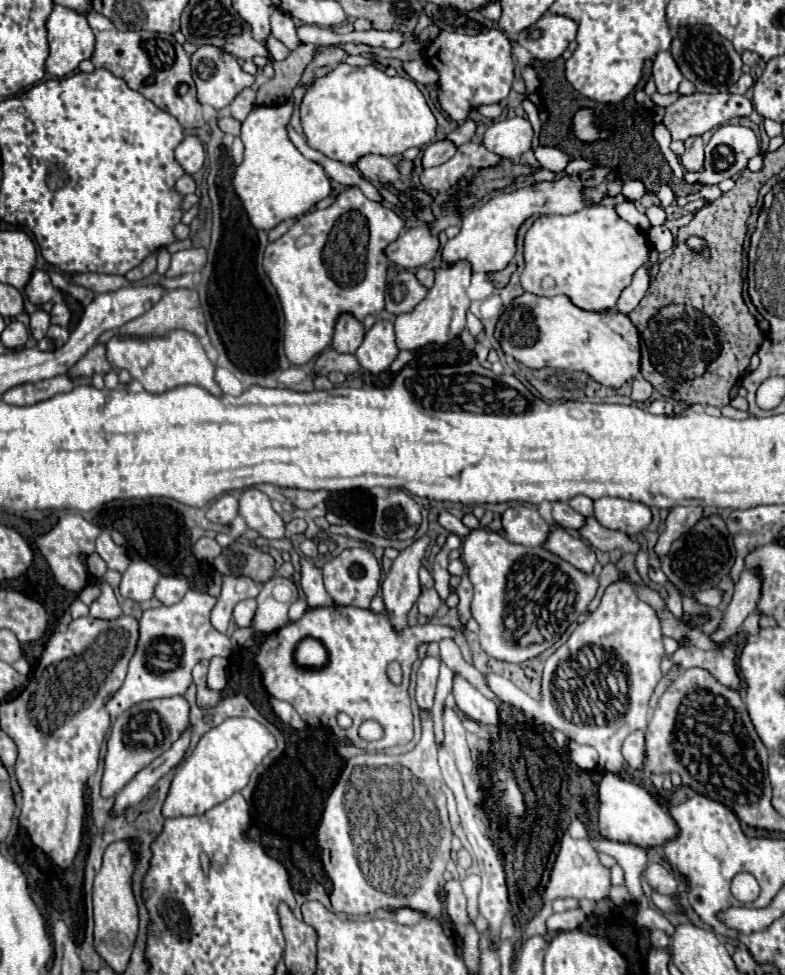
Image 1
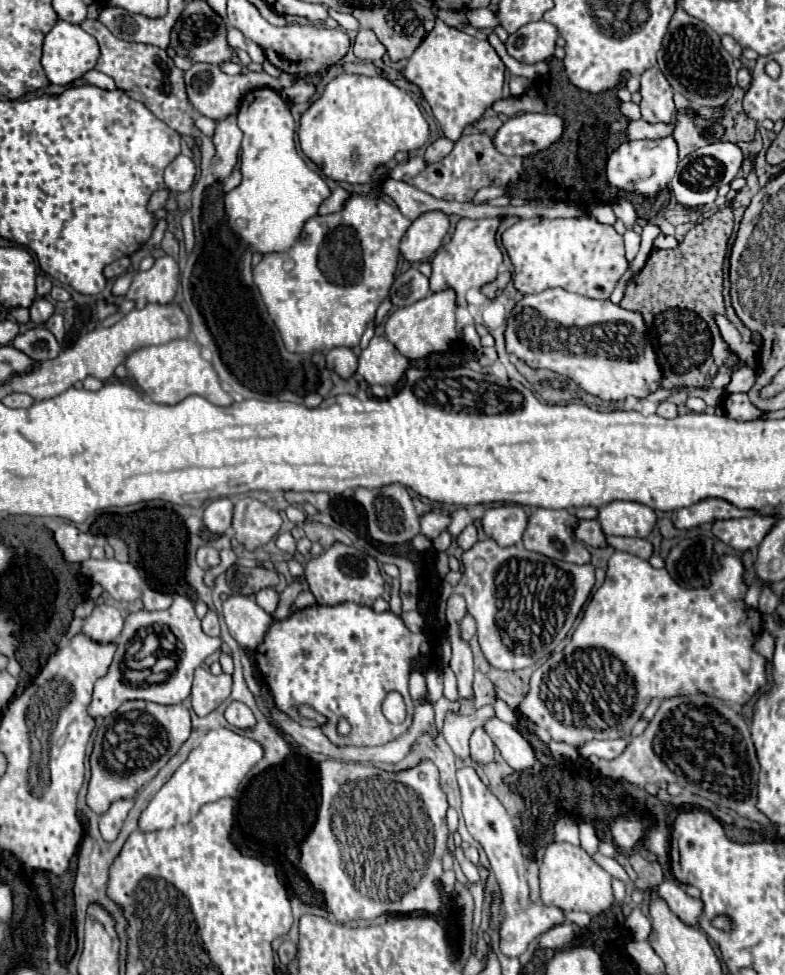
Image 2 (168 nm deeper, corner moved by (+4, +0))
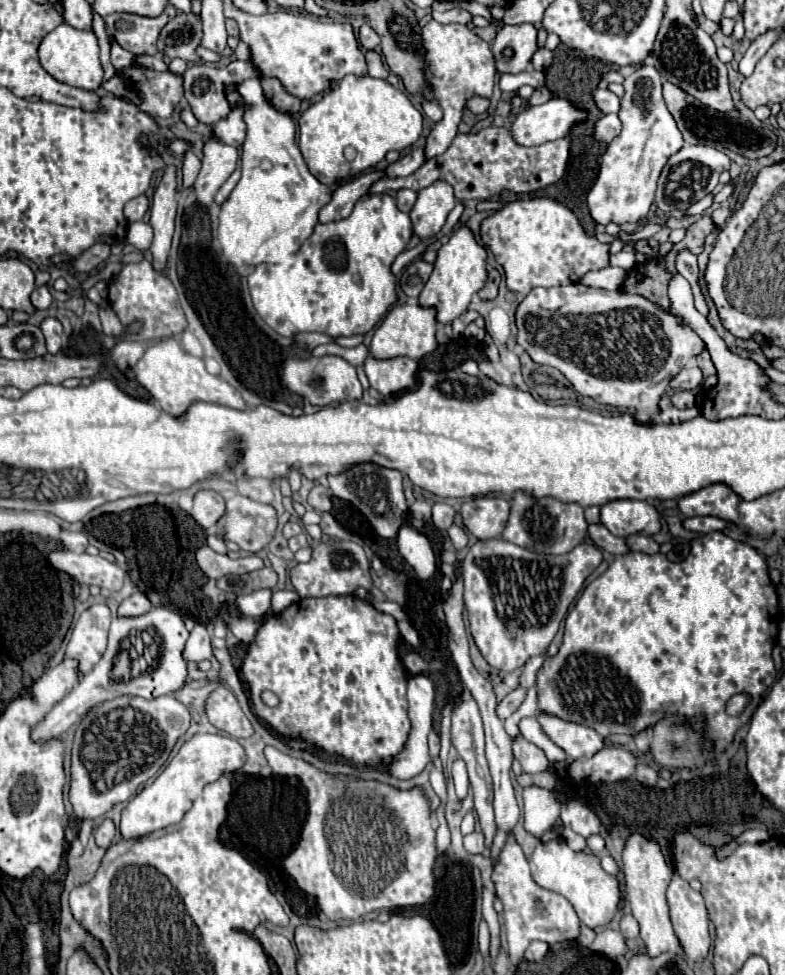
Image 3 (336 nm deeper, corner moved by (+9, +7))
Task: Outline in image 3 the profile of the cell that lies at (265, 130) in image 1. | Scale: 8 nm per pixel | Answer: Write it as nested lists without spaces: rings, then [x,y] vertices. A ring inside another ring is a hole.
[[[247,79],[239,85],[239,93],[243,95],[243,103],[249,105],[243,119],[247,123],[247,139],[241,151],[241,179],[233,189],[231,197],[221,205],[219,213],[219,229],[217,241],[221,251],[231,267],[241,265],[259,265],[259,263],[281,263],[289,255],[297,253],[299,247],[311,237],[313,227],[317,225],[317,213],[323,205],[331,201],[331,189],[317,181],[295,143],[295,123],[287,113],[277,111],[263,95],[261,81]]]

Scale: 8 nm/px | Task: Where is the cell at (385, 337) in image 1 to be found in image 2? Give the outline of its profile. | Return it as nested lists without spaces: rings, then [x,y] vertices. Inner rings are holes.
[[[374,336],[358,358],[358,374],[368,384],[384,384],[386,388],[396,386],[408,366],[410,360],[386,336]]]

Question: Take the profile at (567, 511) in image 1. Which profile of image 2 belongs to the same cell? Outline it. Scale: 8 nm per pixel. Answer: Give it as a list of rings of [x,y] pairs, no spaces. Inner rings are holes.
[[[578,520],[578,526],[574,530],[576,538],[588,546],[594,546],[594,548],[604,548],[604,532],[600,528],[600,522],[598,520]]]

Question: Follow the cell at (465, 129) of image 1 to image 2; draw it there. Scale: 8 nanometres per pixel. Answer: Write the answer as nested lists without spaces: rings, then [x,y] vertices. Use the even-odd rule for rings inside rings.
[[[442,136],[442,138],[438,138],[436,142],[432,142],[432,144],[426,148],[424,160],[426,160],[428,164],[434,164],[436,160],[442,160],[444,156],[448,156],[448,154],[452,152],[452,148],[454,148],[454,142]]]

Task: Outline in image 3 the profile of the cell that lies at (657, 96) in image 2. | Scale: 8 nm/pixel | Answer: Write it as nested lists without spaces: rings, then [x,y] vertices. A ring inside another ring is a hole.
[[[641,65],[639,69],[631,71],[625,81],[625,95],[621,97],[621,133],[611,141],[607,151],[601,159],[601,169],[597,175],[595,185],[587,195],[587,207],[593,221],[607,223],[637,223],[647,217],[649,207],[655,197],[657,179],[661,169],[665,167],[667,159],[683,147],[681,131],[671,117],[663,93],[661,93],[661,75],[651,65]],[[643,155],[643,157],[641,157]],[[647,155],[647,157],[645,157]]]

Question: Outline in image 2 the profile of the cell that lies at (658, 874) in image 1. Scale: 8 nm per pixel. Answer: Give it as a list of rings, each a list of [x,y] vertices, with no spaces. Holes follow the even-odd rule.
[[[662,880],[656,886],[658,896],[668,904],[668,908],[686,924],[696,926],[698,916],[702,912],[702,904],[698,898],[690,898],[676,880]]]

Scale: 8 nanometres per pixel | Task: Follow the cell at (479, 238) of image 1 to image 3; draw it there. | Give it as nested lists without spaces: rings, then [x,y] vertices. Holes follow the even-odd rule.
[[[463,225],[459,227],[451,239],[437,251],[437,261],[435,261],[435,269],[427,281],[427,285],[423,287],[421,295],[419,295],[419,305],[421,307],[433,307],[435,319],[437,323],[453,323],[453,319],[461,317],[469,303],[471,297],[483,289],[485,281],[487,281],[487,271],[485,271],[485,259],[487,259],[487,251],[473,239],[473,233]]]

